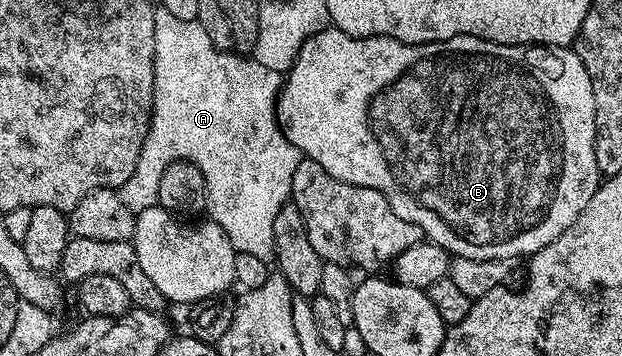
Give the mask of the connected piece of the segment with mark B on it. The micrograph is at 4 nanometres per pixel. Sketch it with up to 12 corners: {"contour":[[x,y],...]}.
{"contour":[[336,28],[277,99],[428,241],[532,256],[587,208],[576,49]]}

